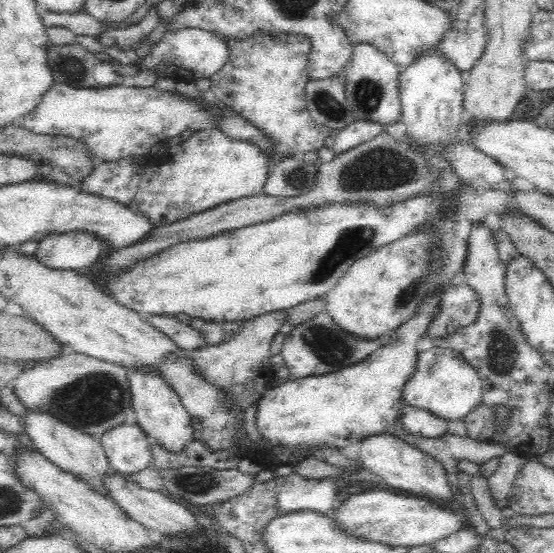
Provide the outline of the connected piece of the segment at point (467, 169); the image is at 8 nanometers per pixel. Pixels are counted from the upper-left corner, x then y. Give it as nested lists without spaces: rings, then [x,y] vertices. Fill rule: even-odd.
[[[463,141],[457,145],[449,145],[445,149],[445,158],[453,166],[455,174],[469,185],[473,179],[483,179],[494,188],[503,187],[509,179],[505,177],[505,169],[491,156],[479,151],[475,145]]]

